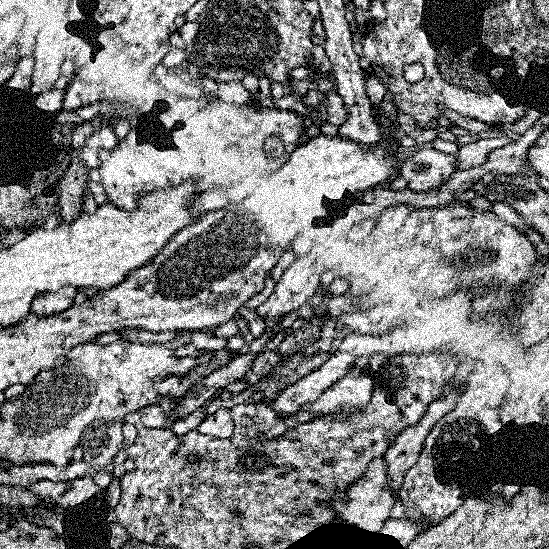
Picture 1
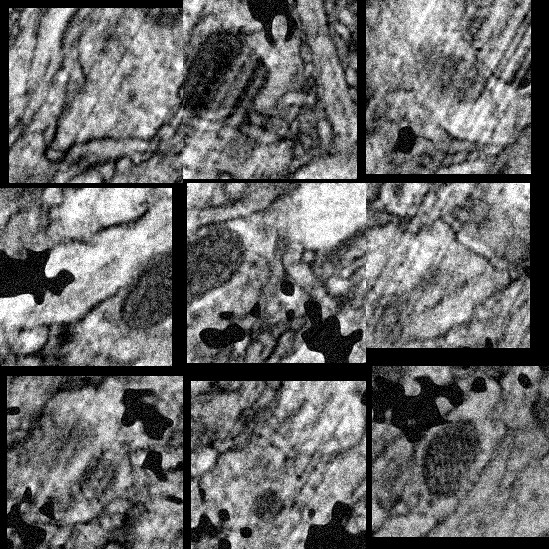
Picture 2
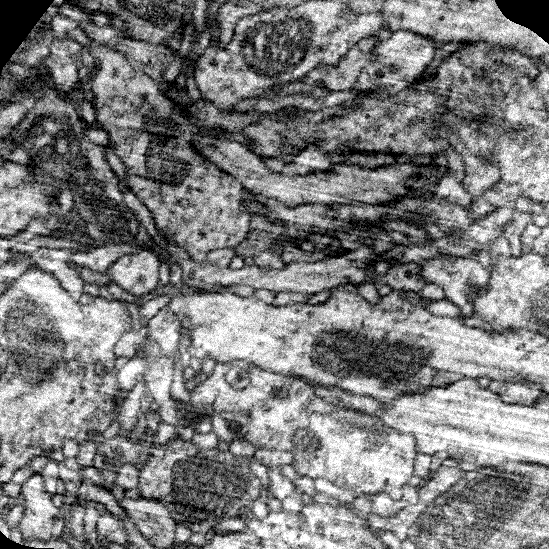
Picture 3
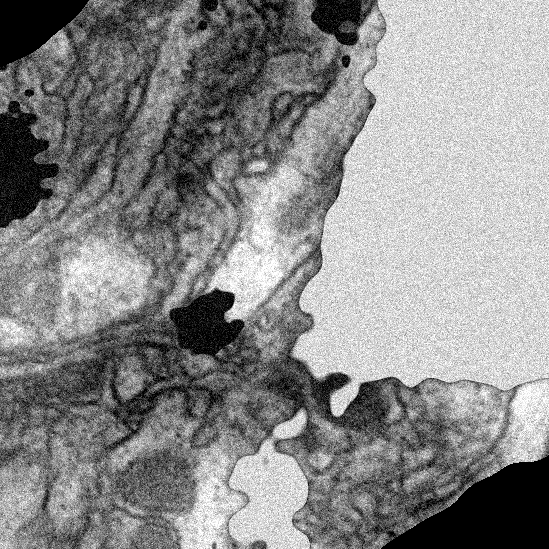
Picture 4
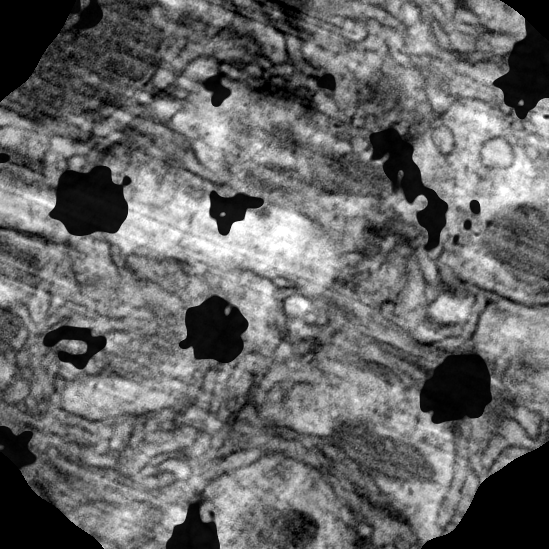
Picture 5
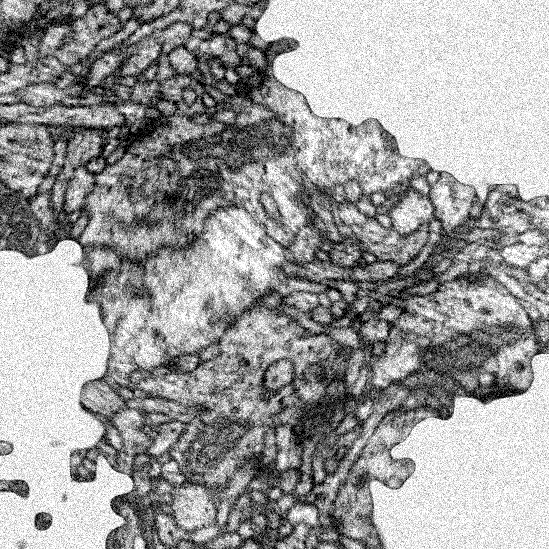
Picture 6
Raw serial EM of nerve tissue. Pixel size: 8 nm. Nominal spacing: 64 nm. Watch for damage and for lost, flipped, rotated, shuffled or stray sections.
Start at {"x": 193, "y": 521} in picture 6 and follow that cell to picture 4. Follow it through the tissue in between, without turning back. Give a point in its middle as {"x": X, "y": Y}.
{"x": 163, "y": 93}

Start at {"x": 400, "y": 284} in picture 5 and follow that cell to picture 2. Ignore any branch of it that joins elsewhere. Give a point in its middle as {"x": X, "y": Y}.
{"x": 349, "y": 128}

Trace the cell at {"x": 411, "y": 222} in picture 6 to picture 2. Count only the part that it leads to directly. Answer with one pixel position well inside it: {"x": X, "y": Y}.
{"x": 402, "y": 196}

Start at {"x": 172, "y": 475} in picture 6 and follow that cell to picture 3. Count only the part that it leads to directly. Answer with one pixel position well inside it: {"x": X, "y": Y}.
{"x": 447, "y": 191}

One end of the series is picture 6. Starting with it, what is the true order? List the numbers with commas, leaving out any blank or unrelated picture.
6, 5, 4, 3, 1, 2

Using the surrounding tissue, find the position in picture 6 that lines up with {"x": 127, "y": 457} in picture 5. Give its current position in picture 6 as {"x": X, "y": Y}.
{"x": 260, "y": 535}

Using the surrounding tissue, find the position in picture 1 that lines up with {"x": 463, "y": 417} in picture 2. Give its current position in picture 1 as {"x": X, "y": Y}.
{"x": 470, "y": 413}

